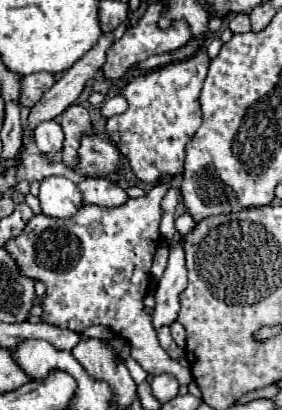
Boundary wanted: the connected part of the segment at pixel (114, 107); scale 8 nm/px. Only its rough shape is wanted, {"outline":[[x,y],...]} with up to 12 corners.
{"outline":[[118,93],[102,105],[102,117],[120,115],[128,107]]}

